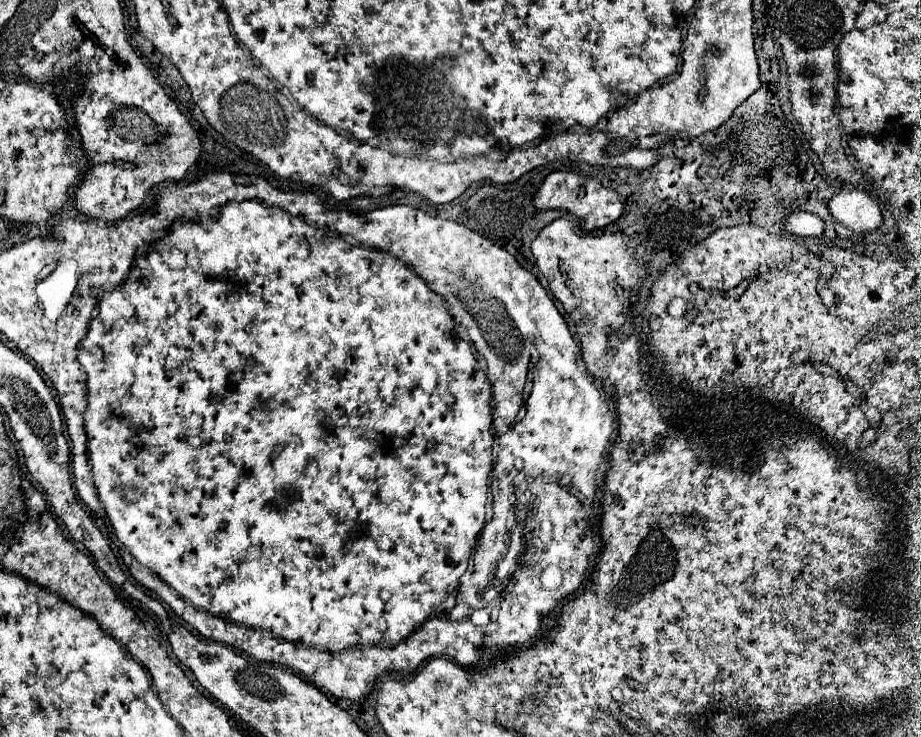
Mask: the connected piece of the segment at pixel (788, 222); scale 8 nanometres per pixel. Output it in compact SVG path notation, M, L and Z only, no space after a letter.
M795 211L795 213L789 213L783 221L785 229L797 237L819 237L825 229L823 221L813 215L813 213L807 213L807 211Z

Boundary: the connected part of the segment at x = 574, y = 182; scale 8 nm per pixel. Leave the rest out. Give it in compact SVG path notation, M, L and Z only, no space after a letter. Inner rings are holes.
M555 171L555 173L547 175L545 181L541 183L541 187L537 189L535 197L533 197L533 205L537 209L569 211L577 219L581 219L581 225L585 225L587 231L601 229L601 227L617 221L617 217L623 211L623 203L619 201L619 197L613 189L607 189L601 183L593 181L593 179L581 177L577 173L567 173L567 171Z

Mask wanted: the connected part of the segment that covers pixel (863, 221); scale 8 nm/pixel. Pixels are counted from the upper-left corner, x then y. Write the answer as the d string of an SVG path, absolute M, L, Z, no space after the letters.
M851 189L835 195L829 201L829 211L835 221L857 233L869 233L883 225L881 209L875 197L861 189Z

